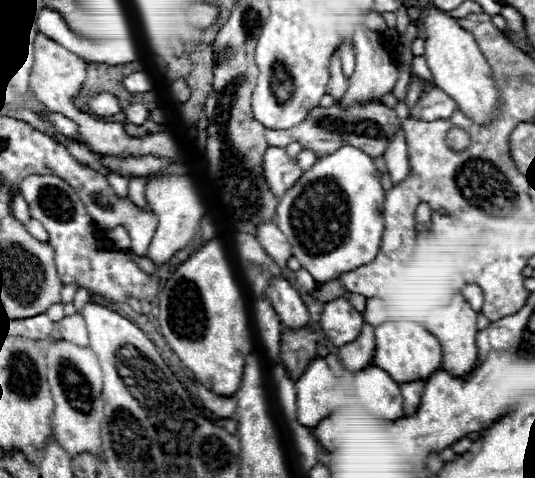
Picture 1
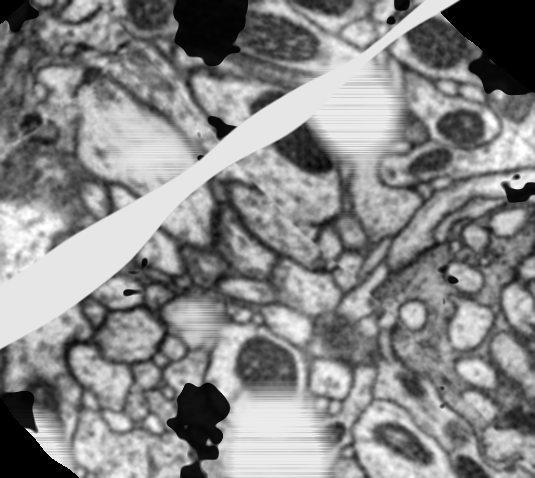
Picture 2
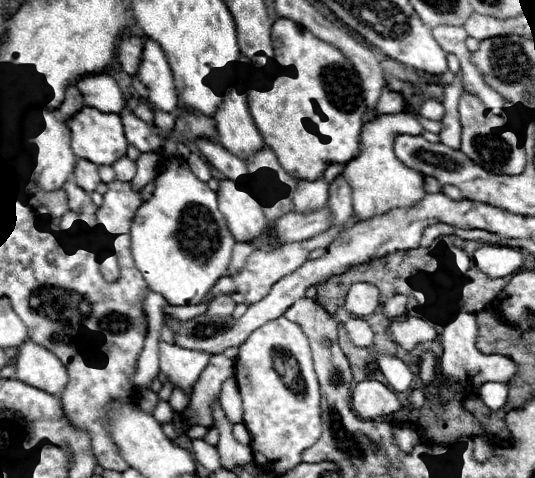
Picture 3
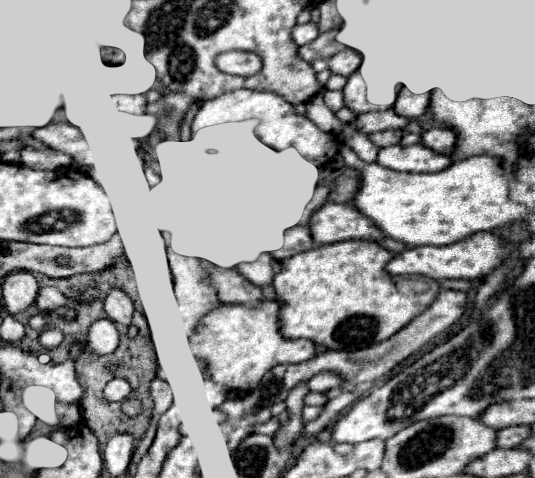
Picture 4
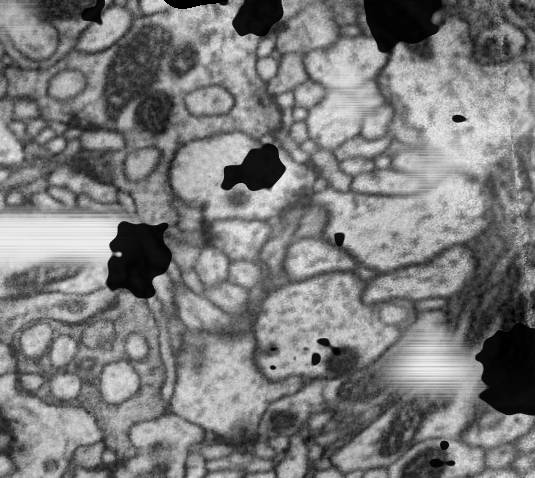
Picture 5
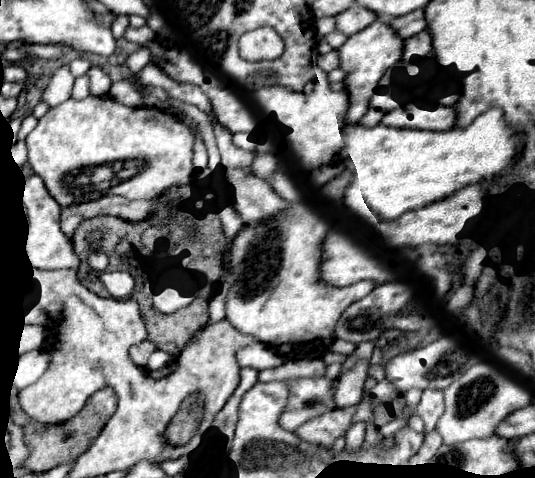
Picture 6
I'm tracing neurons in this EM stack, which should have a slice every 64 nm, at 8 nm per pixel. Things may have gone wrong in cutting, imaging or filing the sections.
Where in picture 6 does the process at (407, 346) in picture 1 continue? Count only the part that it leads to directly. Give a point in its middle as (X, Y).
(368, 55)

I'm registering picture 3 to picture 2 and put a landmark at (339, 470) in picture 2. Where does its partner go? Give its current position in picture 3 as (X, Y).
(215, 364)

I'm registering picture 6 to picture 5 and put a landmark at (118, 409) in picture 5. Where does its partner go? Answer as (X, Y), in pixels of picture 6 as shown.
(171, 315)

